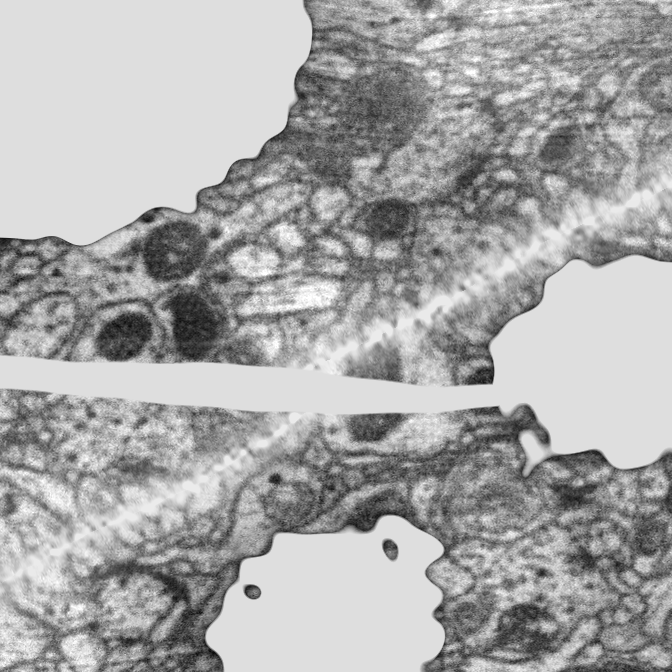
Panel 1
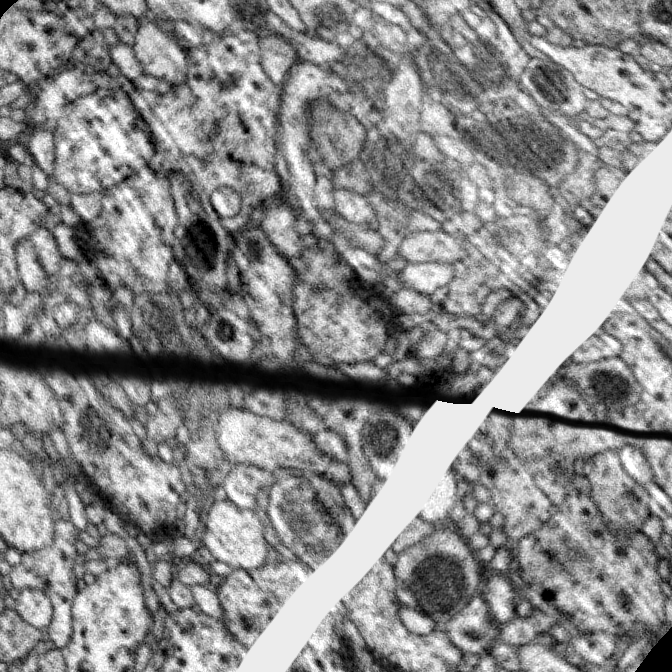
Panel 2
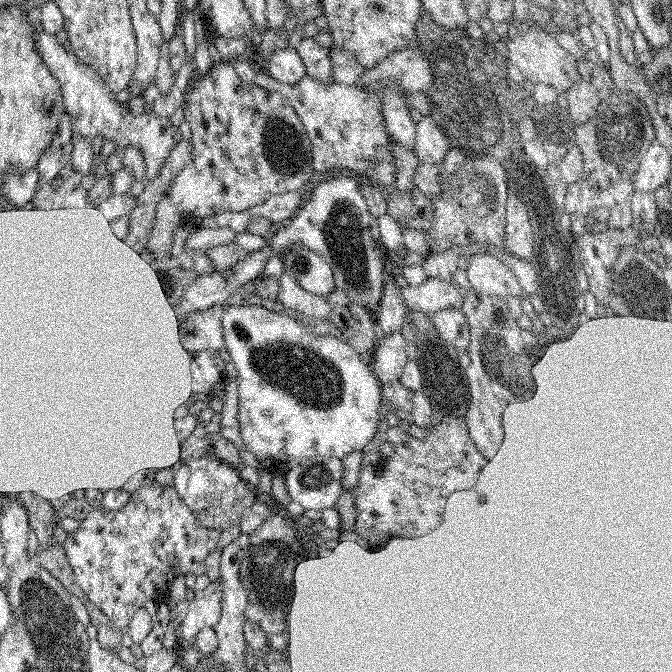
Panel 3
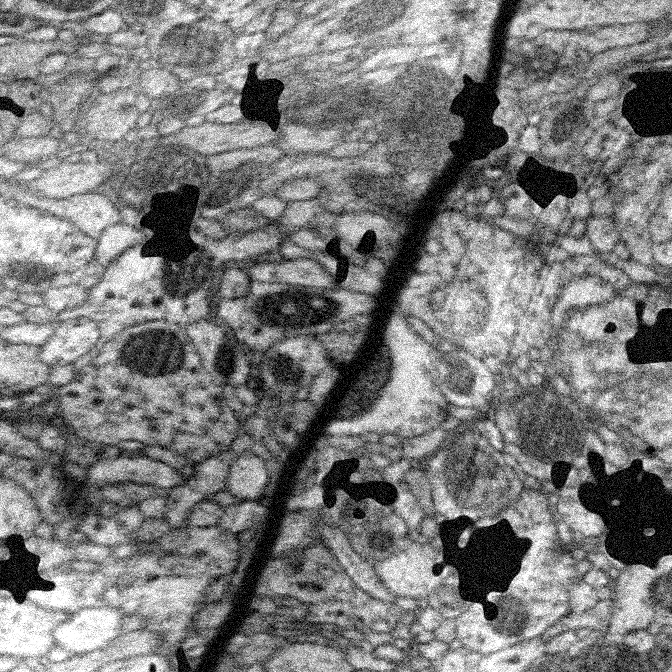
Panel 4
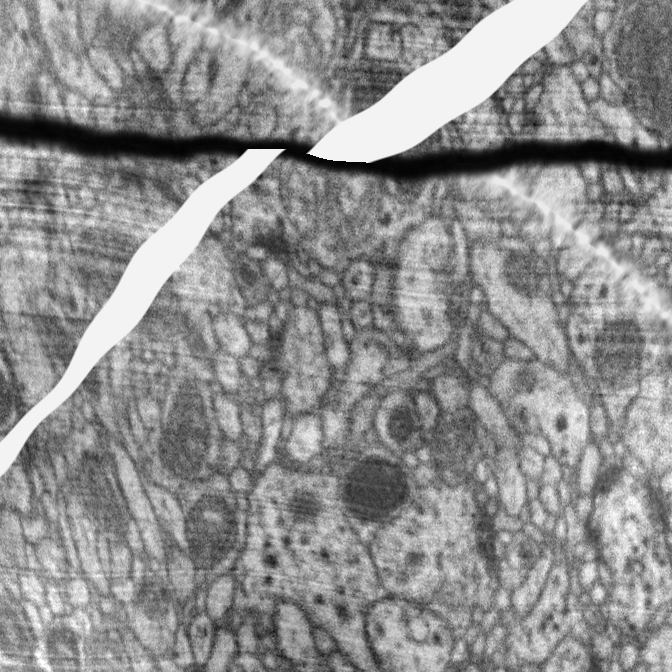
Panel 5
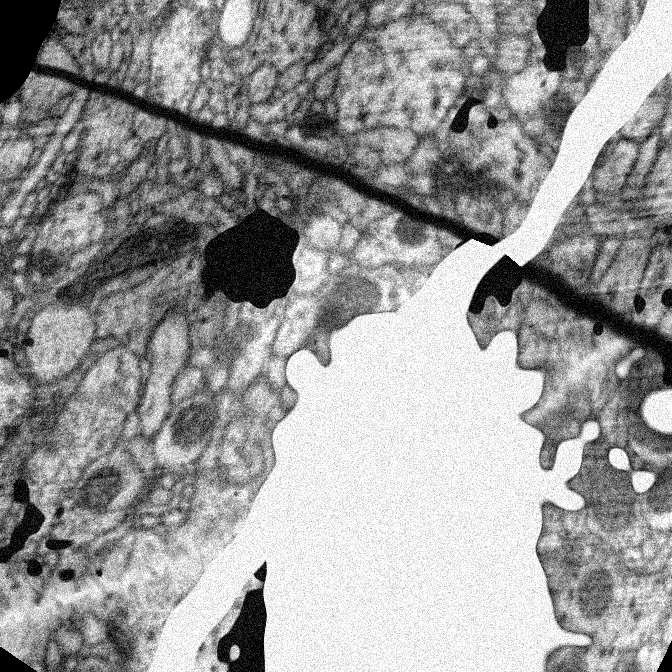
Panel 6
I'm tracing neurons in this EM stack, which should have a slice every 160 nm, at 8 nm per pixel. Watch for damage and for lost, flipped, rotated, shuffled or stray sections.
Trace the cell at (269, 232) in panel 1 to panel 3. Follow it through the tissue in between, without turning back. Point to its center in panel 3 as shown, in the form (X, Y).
(391, 353)

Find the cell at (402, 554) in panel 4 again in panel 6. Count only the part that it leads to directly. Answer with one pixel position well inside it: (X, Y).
(58, 338)

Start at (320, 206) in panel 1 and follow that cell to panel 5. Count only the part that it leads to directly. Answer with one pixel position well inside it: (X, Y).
(229, 329)

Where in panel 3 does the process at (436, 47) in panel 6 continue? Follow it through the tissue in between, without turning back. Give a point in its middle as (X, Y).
(284, 66)

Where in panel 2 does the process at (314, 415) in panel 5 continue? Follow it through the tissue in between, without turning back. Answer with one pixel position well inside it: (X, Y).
(278, 224)

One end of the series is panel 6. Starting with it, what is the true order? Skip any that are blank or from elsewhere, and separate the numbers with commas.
6, 2, 5, 1, 4, 3

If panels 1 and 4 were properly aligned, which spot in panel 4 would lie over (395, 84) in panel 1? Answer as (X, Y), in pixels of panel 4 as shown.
(431, 88)

